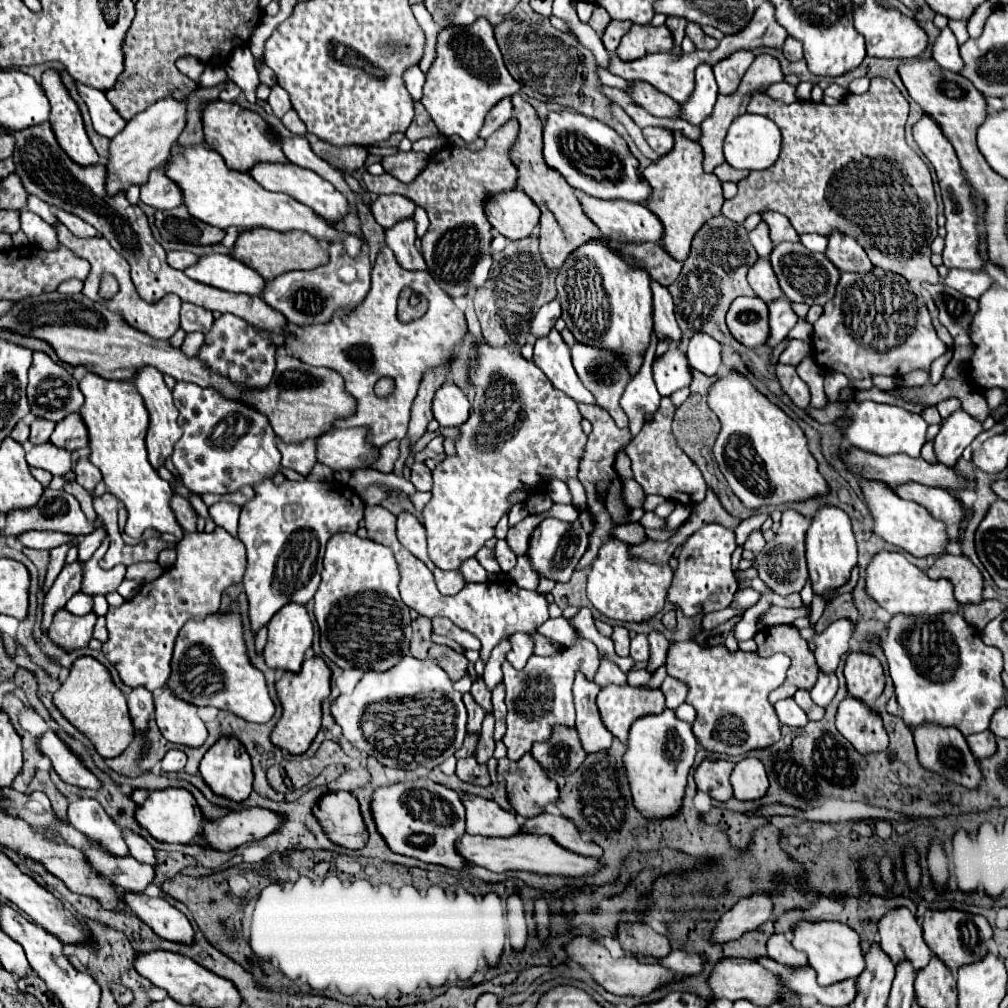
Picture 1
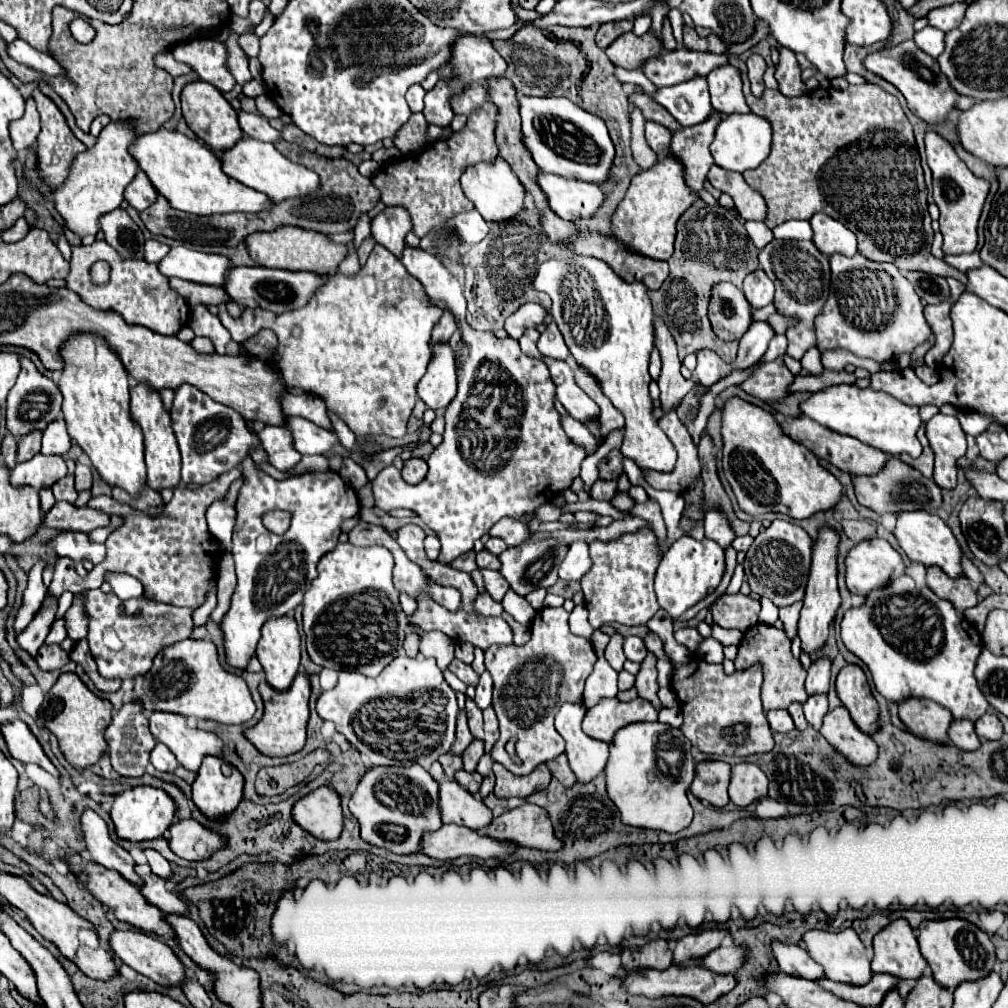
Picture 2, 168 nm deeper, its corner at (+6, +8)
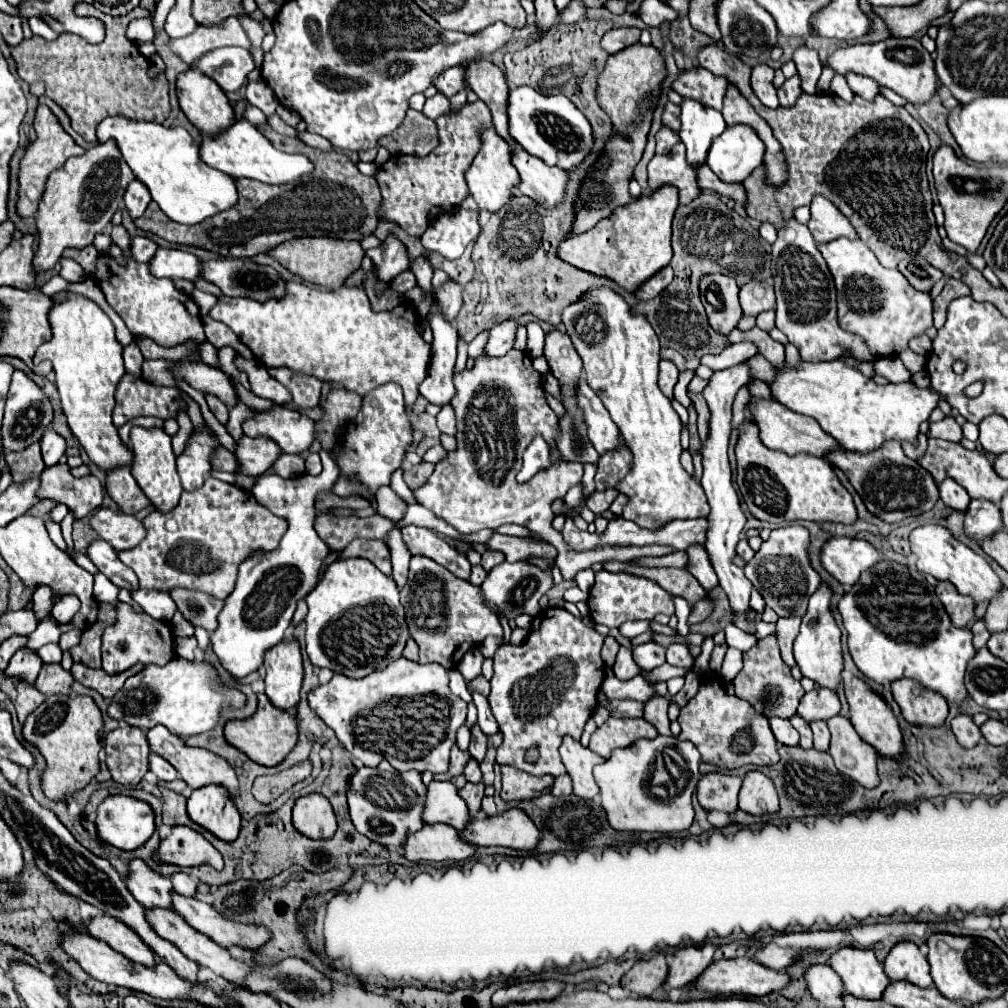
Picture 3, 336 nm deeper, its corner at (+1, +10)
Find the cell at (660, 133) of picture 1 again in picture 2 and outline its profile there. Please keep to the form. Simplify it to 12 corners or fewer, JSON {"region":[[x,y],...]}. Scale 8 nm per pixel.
{"region":[[646,122],[648,146],[662,158],[670,150],[672,132]]}

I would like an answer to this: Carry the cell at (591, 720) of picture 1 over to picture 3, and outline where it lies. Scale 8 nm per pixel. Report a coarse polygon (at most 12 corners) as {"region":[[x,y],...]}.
{"region":[[563,738],[559,752],[573,794],[597,798],[593,768],[603,760]]}

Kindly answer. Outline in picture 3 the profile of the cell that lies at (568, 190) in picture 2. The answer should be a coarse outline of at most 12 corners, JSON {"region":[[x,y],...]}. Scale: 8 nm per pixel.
{"region":[[523,148],[511,150],[519,192],[551,208],[565,194],[565,170]]}

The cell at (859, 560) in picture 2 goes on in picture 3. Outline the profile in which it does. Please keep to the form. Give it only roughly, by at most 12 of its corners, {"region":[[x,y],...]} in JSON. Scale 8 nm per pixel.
{"region":[[831,536],[821,566],[843,586],[879,560],[867,540]]}

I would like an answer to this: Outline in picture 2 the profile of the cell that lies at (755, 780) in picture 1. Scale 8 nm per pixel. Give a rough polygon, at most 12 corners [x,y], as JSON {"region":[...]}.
{"region":[[756,764],[732,768],[728,794],[736,806],[766,796],[768,778]]}

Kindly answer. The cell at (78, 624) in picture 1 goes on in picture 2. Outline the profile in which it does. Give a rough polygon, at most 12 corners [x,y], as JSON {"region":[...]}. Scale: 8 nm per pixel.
{"region":[[44,644],[36,656],[42,670],[62,668],[70,654],[60,644]]}

